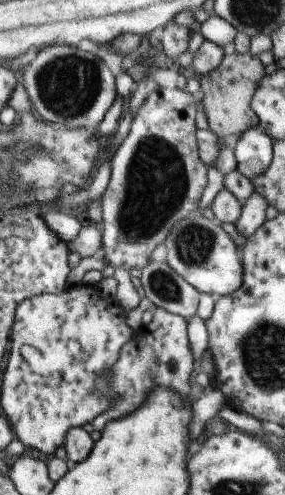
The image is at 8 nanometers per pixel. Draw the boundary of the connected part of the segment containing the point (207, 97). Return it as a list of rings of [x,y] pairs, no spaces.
[[[247,53],[226,54],[222,56],[221,63],[209,73],[198,76],[200,92],[197,101],[205,111],[205,120],[209,131],[223,140],[239,136],[240,130],[258,125],[257,116],[250,108],[250,101],[257,82],[265,76],[264,64],[255,56]]]

